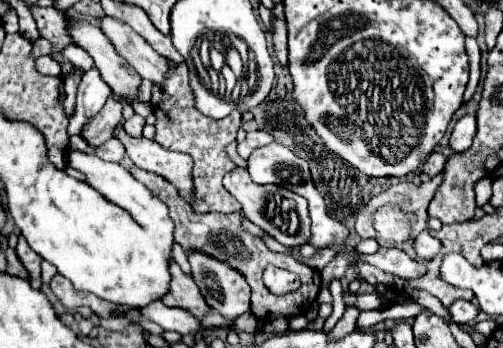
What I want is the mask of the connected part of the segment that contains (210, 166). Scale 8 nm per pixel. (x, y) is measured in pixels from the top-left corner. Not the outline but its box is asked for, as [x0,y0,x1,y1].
[153,65,241,213]

